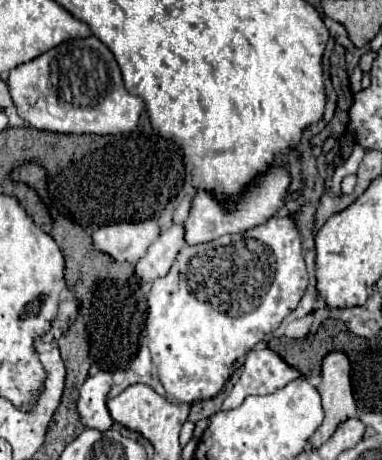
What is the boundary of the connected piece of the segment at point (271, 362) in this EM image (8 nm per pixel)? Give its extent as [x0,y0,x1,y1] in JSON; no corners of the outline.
[220,350,300,410]

